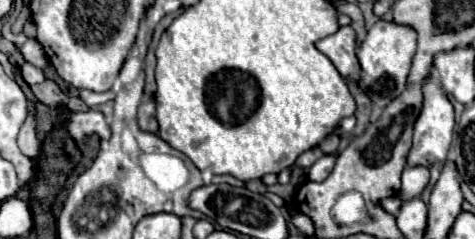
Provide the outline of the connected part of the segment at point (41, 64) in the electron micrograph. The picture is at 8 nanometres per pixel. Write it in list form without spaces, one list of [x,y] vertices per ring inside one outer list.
[[[27,39],[27,41],[25,41],[25,45],[23,45],[19,51],[21,51],[21,55],[23,55],[23,59],[25,59],[27,63],[35,65],[37,69],[45,69],[47,59],[45,59],[43,47],[39,45],[39,41],[37,41],[37,39]]]

